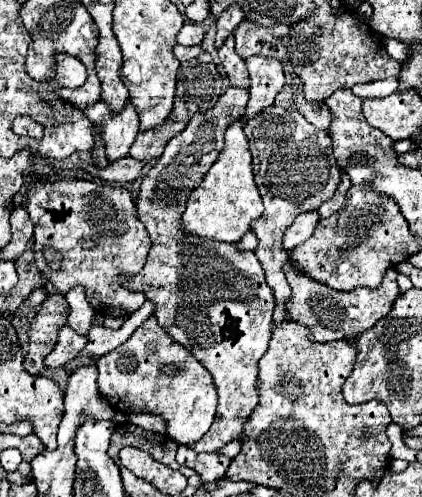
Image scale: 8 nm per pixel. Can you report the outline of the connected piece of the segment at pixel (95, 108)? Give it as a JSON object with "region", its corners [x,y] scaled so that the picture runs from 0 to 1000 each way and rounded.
{"region":[[[225,205],[197,217],[197,229],[225,254],[244,262],[239,270],[249,278],[249,302],[254,302],[258,326],[287,322],[306,310],[306,298],[329,270],[329,237],[325,237],[320,217],[310,217],[310,209],[296,213],[296,225],[268,229],[258,217],[249,217],[244,205],[235,209]]]}

